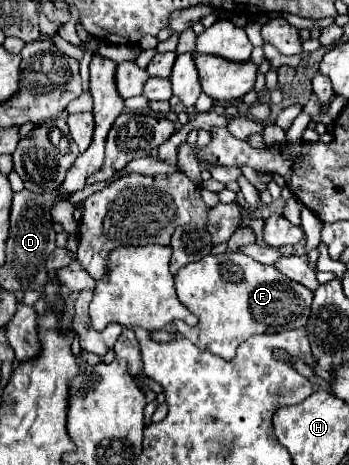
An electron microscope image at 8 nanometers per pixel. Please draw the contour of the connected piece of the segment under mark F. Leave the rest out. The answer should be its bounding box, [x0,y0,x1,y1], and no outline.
[176,252,314,360]

